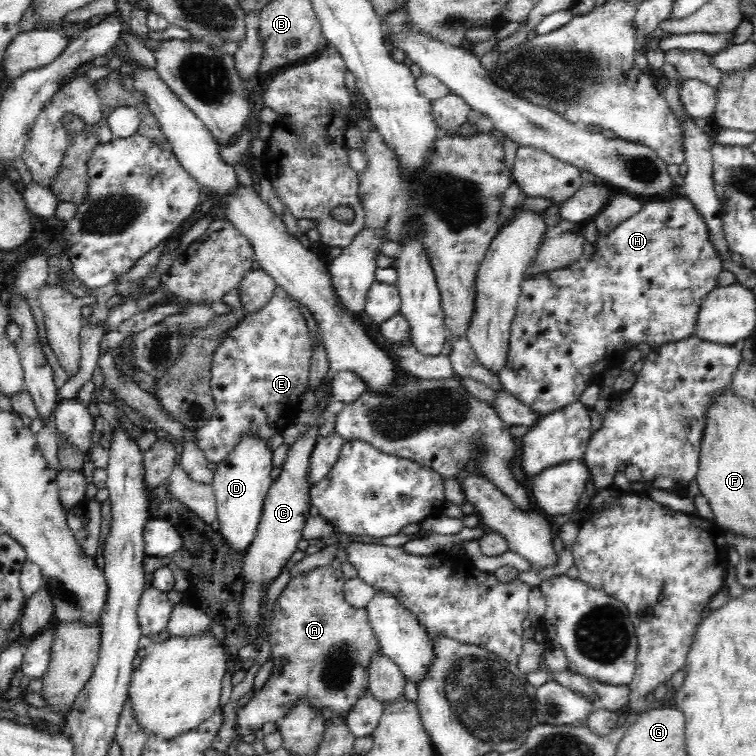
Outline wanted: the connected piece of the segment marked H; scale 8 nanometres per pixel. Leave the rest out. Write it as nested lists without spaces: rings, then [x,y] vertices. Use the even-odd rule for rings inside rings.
[[[678,192],[674,196],[662,196],[644,201],[642,208],[634,216],[628,217],[628,220],[620,223],[612,232],[600,237],[599,243],[595,244],[594,247],[593,259],[590,261],[581,258],[571,264],[570,268],[539,273],[526,278],[522,282],[516,316],[511,324],[512,334],[509,338],[507,362],[499,374],[500,388],[515,396],[534,414],[541,417],[546,417],[549,413],[566,408],[570,404],[576,404],[586,388],[592,386],[592,384],[601,385],[603,373],[611,368],[620,367],[625,356],[640,343],[646,343],[652,349],[667,343],[676,343],[688,339],[695,332],[700,304],[703,304],[704,298],[710,291],[717,288],[717,277],[723,270],[722,261],[720,261],[715,248],[712,248],[712,240],[708,235],[706,223],[696,213],[696,208],[690,203],[690,199]]]

